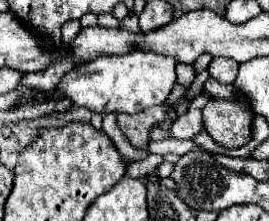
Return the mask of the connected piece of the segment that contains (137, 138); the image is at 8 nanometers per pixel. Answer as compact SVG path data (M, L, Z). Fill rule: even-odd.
M156 106L150 110L144 110L142 114L118 114L118 126L126 134L126 138L132 142L132 146L142 148L148 146L148 130L154 124L164 124L166 120L174 120L174 112L166 112L168 106Z

